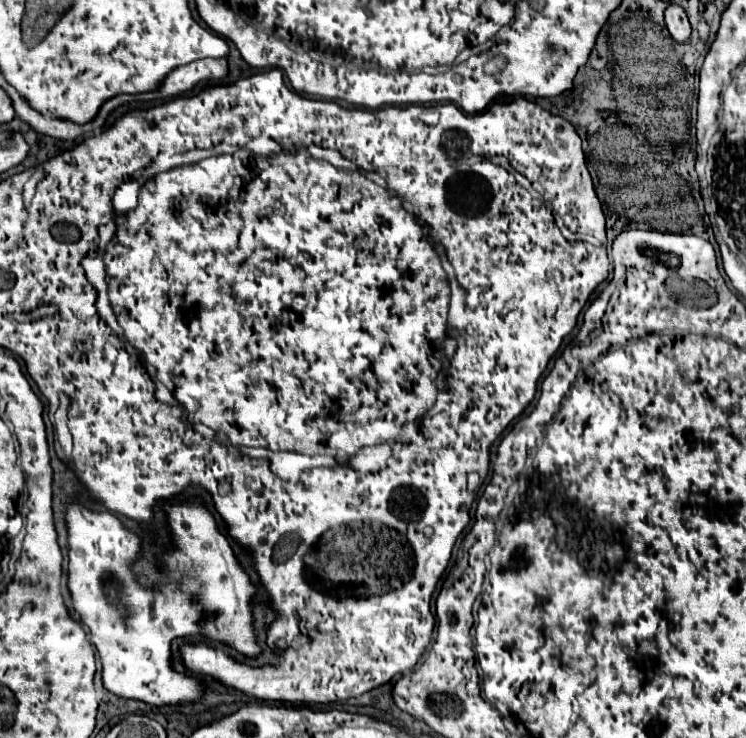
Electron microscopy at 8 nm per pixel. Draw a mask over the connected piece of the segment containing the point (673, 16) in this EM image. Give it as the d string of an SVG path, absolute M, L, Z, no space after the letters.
M669 2L667 10L665 10L665 24L675 42L685 42L691 34L691 24L689 24L687 12L675 2Z

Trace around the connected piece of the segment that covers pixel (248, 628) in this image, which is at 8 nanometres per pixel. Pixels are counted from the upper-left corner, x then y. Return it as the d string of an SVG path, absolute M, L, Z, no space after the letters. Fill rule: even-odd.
M183 502L181 506L165 506L169 512L169 528L173 532L175 548L169 554L163 554L165 572L175 580L173 584L163 584L159 588L149 588L145 582L137 582L137 576L131 574L131 562L139 556L139 536L125 530L121 520L111 512L89 512L83 506L67 508L67 530L69 530L69 590L73 596L73 606L79 618L89 626L93 634L93 642L99 650L99 658L103 664L103 686L121 696L143 700L153 706L163 704L181 704L195 702L203 694L203 686L197 678L177 674L169 666L171 656L171 640L177 636L193 636L205 634L211 640L225 642L239 650L245 656L255 656L261 652L257 646L253 616L249 608L249 600L255 594L255 588L249 582L249 576L239 566L233 556L233 548L227 538L219 532L217 522L209 514L207 508L197 508L195 502ZM203 612L213 614L215 620L209 618L205 624L197 624Z

